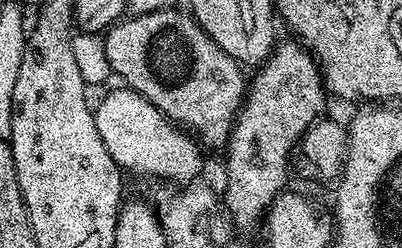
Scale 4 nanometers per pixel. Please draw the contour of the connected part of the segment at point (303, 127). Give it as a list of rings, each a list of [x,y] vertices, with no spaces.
[[[277,47],[263,62],[252,85],[247,85],[246,99],[241,103],[232,133],[228,135],[223,153],[224,176],[228,181],[224,184],[222,204],[227,219],[237,229],[252,228],[256,223],[257,227],[261,223],[273,200],[285,191],[284,179],[288,176],[288,151],[292,148],[292,139],[306,133],[322,116],[320,111],[326,97],[322,73],[315,59],[303,47],[295,47]]]

